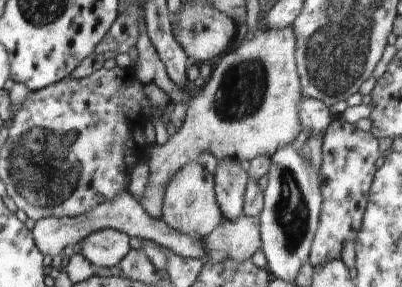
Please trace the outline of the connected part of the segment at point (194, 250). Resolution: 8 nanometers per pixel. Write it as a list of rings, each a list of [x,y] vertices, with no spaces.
[[[124,189],[118,193],[116,198],[109,201],[102,201],[84,214],[79,214],[77,217],[44,217],[38,219],[34,228],[31,230],[36,248],[44,256],[56,256],[56,254],[63,254],[66,246],[73,246],[85,239],[91,232],[102,229],[114,229],[130,236],[137,236],[141,239],[148,239],[155,242],[161,247],[166,247],[174,254],[179,254],[183,257],[190,257],[200,259],[205,257],[205,250],[203,249],[202,239],[193,239],[187,234],[182,234],[171,229],[162,219],[153,219],[146,214],[142,205]]]

